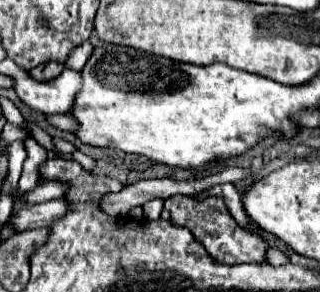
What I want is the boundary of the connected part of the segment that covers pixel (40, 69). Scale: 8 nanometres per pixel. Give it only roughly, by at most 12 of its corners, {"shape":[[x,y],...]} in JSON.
{"shape":[[57,61],[37,65],[31,77],[37,81],[55,79],[65,65]]}

